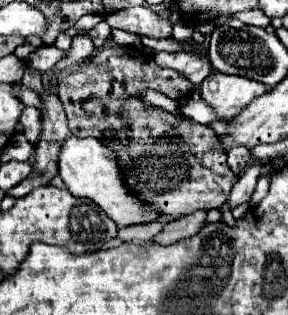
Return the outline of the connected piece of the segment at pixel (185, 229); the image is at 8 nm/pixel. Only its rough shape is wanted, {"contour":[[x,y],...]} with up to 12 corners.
{"contour":[[206,211],[170,221],[152,243],[170,245],[202,229]]}

